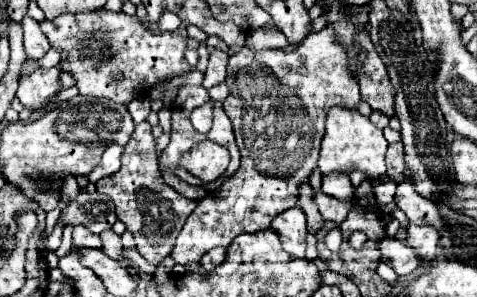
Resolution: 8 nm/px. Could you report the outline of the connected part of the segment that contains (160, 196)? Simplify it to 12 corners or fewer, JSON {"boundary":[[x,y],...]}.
{"boundary":[[135,125],[122,168],[98,180],[152,264],[196,200],[158,170],[152,126]]}

